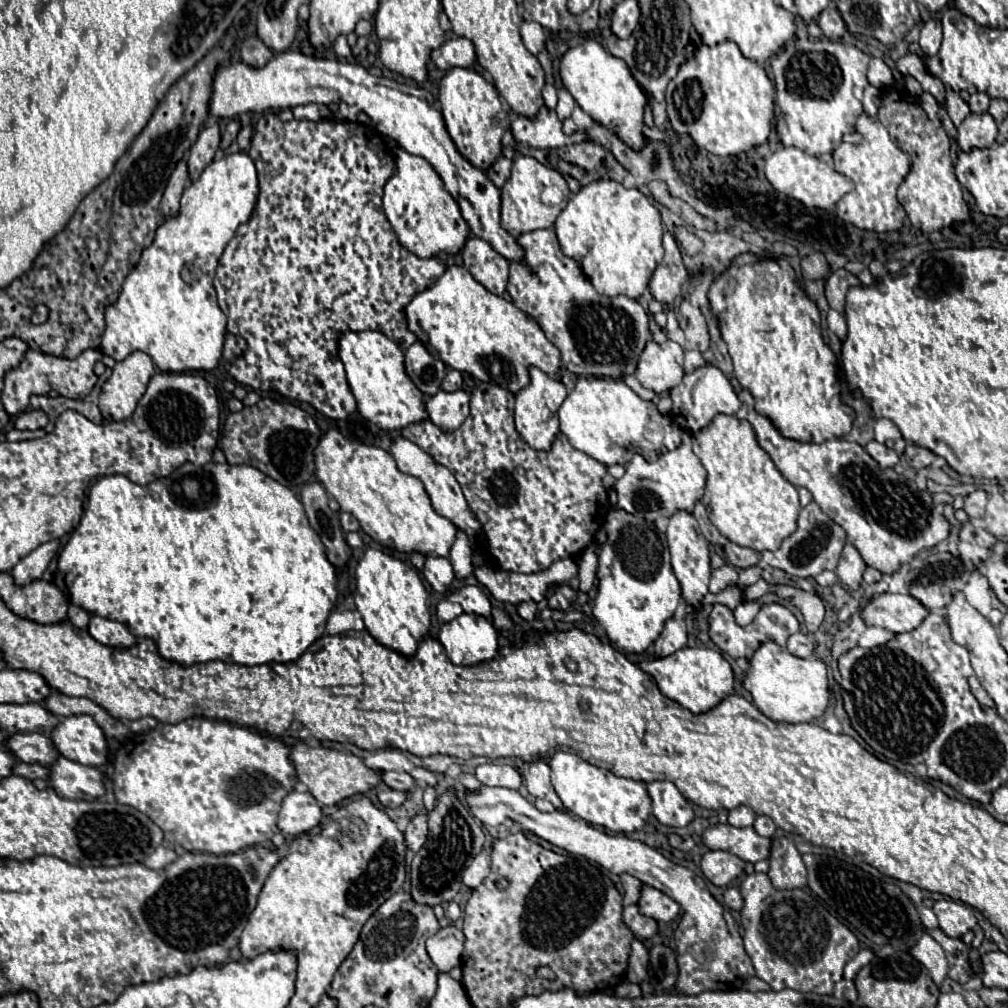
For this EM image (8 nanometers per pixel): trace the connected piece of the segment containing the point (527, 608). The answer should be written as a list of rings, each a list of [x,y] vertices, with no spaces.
[[[525,601],[525,603],[519,603],[517,605],[517,613],[525,619],[525,621],[531,621],[537,613],[537,605],[533,601]]]

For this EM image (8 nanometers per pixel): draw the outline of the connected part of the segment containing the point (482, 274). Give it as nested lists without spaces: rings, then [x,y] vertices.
[[[473,237],[465,243],[463,251],[463,265],[465,269],[491,293],[503,295],[507,287],[507,273],[509,261],[499,255],[487,241]]]

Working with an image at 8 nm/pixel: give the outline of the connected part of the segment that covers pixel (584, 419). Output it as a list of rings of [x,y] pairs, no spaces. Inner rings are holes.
[[[579,377],[575,389],[559,407],[561,433],[569,443],[591,455],[603,465],[629,463],[635,453],[645,459],[657,459],[663,451],[671,451],[682,442],[683,430],[671,417],[661,417],[653,401],[641,399],[633,389],[617,379]]]

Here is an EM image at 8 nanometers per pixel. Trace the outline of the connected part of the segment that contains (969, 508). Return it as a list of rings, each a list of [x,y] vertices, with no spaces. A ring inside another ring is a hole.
[[[977,489],[971,495],[965,497],[965,513],[969,515],[969,519],[981,519],[985,515],[985,503],[987,503],[987,495],[985,491]]]

